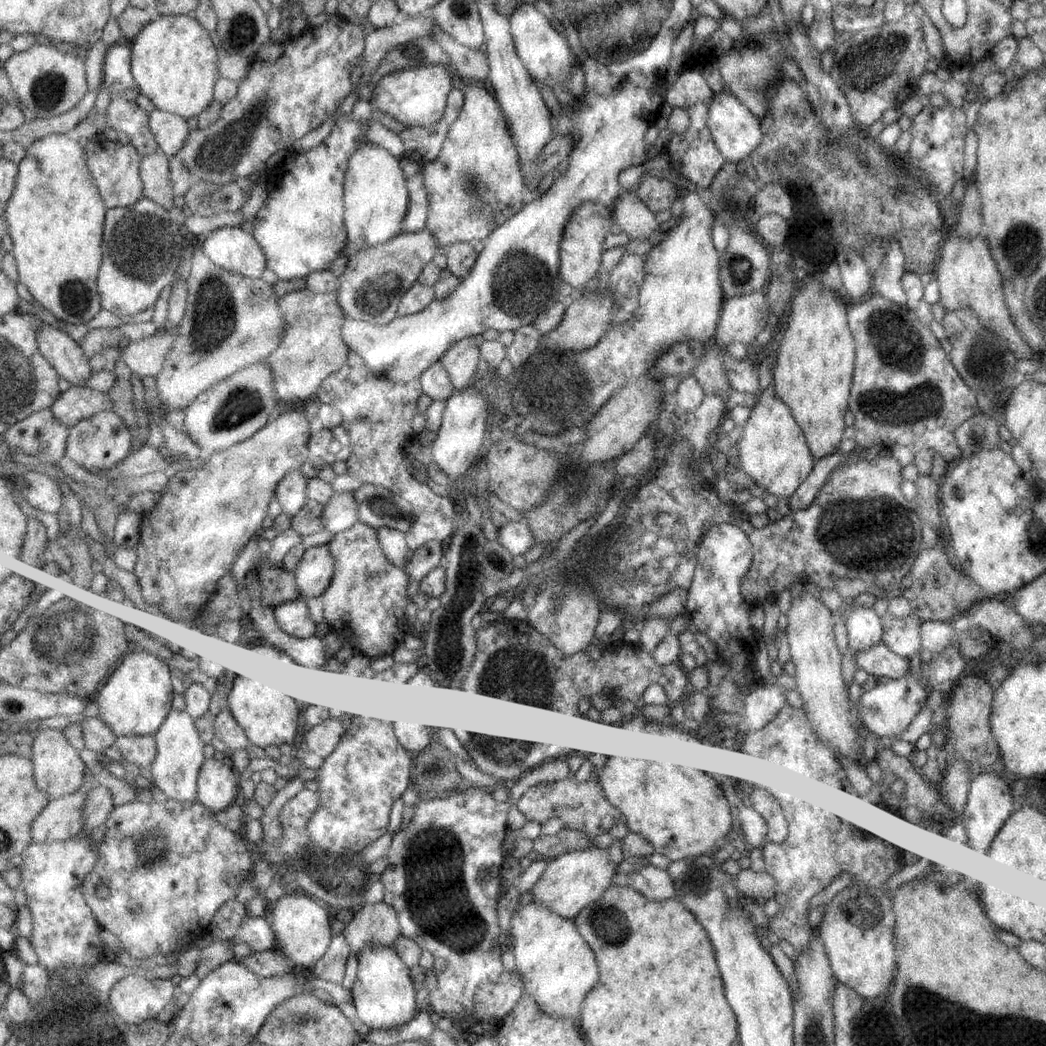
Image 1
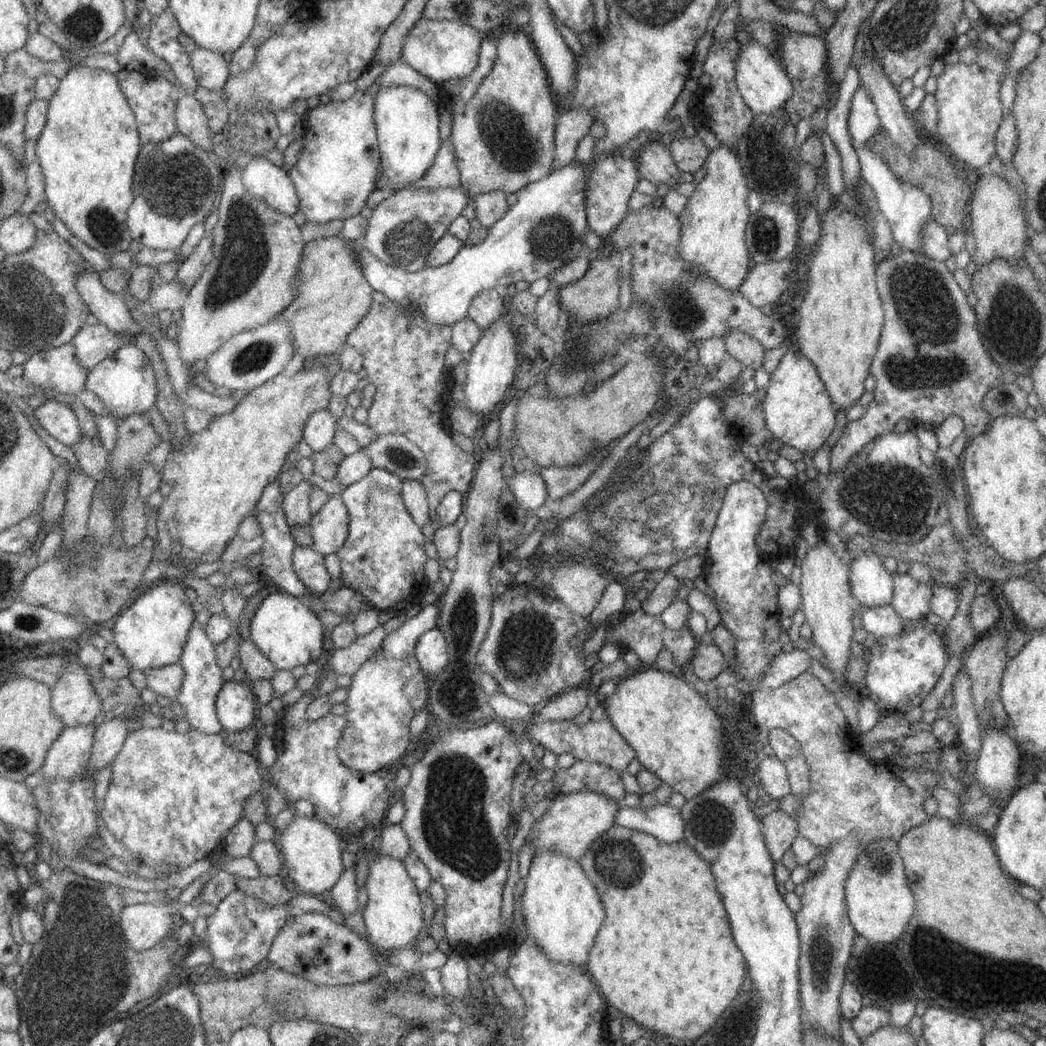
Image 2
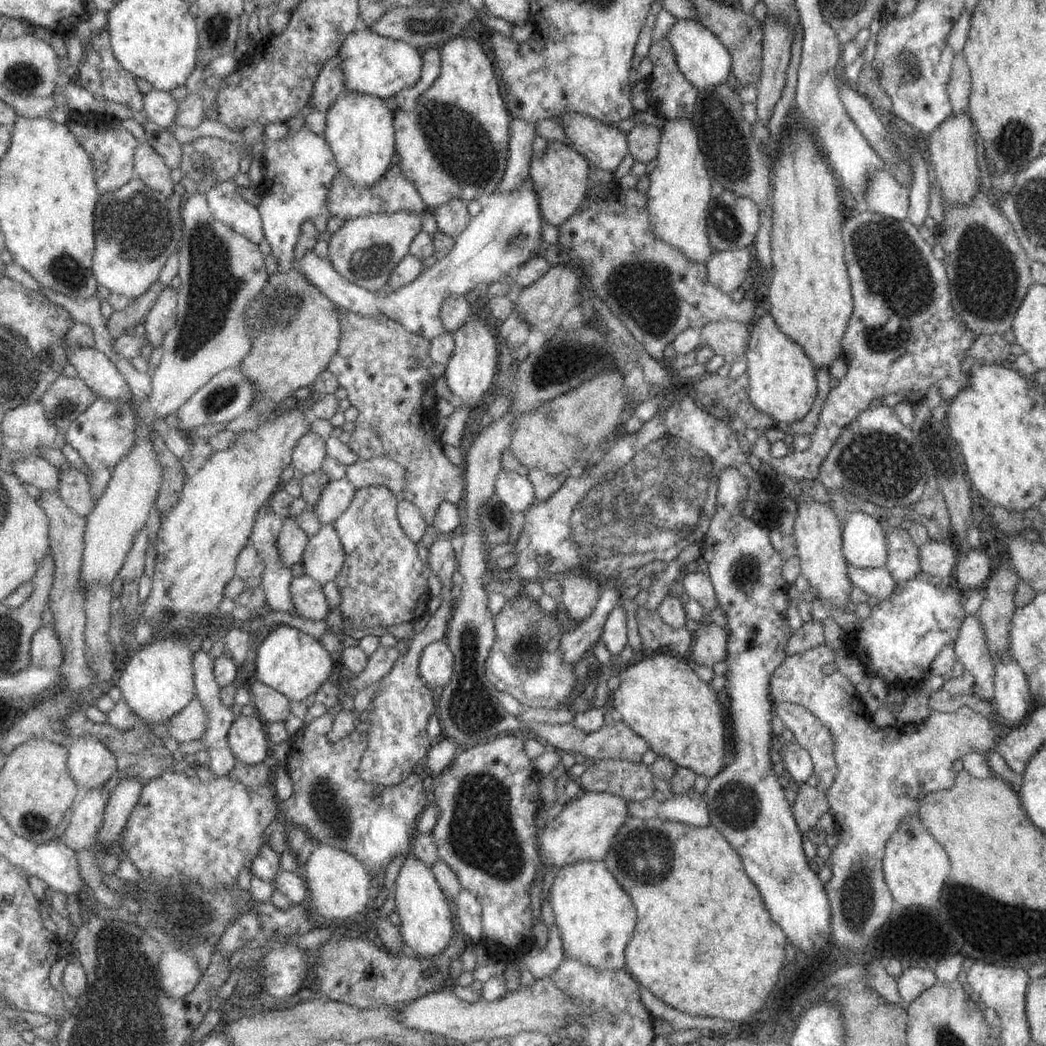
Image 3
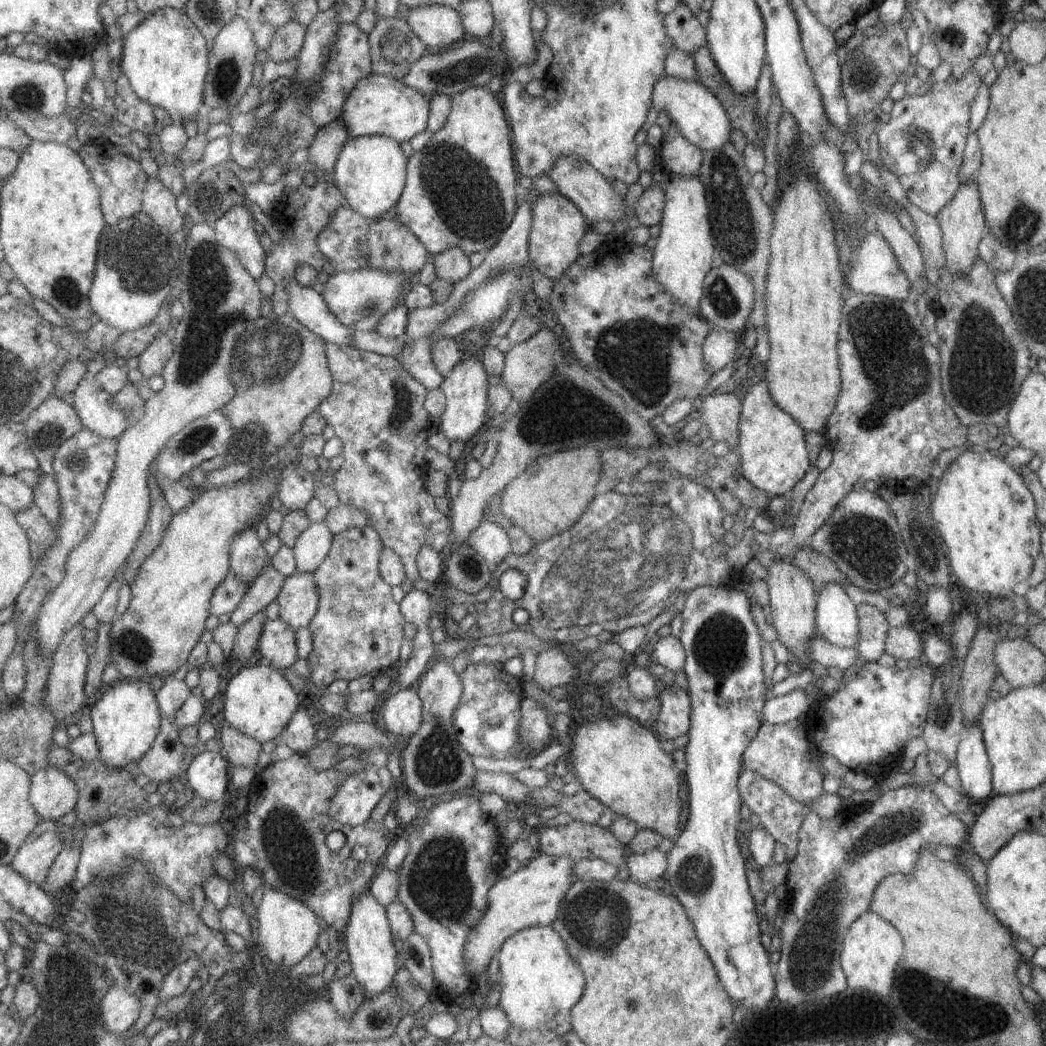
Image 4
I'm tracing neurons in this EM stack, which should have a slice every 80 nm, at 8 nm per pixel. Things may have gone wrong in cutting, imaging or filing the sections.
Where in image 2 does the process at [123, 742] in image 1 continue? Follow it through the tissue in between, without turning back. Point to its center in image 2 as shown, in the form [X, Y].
[168, 682]

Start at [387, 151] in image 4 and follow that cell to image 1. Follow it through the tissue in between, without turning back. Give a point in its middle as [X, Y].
[375, 193]

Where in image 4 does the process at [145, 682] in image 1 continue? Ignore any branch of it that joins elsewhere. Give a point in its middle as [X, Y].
[127, 719]

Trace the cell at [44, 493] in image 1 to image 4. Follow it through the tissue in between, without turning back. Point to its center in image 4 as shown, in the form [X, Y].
[11, 491]

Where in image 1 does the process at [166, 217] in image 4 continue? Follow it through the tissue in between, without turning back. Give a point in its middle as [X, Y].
[156, 172]

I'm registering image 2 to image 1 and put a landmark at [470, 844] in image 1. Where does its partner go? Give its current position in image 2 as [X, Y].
[489, 771]

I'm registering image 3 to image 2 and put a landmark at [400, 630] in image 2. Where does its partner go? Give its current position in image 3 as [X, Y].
[408, 646]

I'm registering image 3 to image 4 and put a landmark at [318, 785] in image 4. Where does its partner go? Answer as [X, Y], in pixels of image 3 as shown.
[353, 743]

